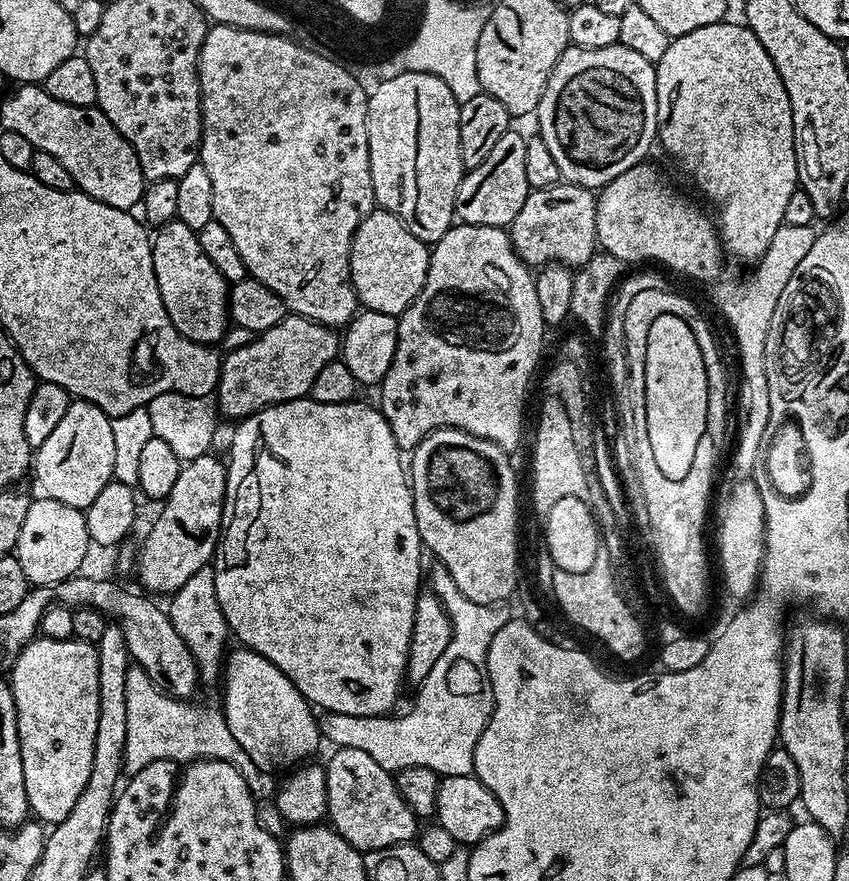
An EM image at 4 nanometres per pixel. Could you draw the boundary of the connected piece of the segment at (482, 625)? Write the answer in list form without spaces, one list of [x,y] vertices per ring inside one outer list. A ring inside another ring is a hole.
[[[436,566],[432,572],[431,591],[440,595],[446,614],[452,623],[452,637],[450,646],[442,653],[442,658],[434,662],[430,674],[426,674],[424,681],[415,689],[416,705],[405,716],[351,716],[337,712],[324,712],[319,717],[320,734],[325,741],[328,740],[336,748],[357,748],[365,754],[370,754],[374,762],[383,764],[392,770],[409,768],[410,766],[426,766],[430,770],[446,776],[471,776],[474,772],[474,750],[478,746],[478,738],[482,738],[482,730],[492,717],[492,683],[488,677],[488,647],[504,625],[505,613],[500,613],[499,607],[491,604],[470,602],[454,586],[454,578],[442,566]]]

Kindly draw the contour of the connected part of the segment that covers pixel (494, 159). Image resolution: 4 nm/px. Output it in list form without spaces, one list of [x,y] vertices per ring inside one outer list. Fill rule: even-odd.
[[[510,130],[502,134],[500,141],[490,150],[490,155],[477,168],[465,171],[464,177],[456,184],[454,216],[459,223],[507,229],[514,222],[530,191],[526,182],[527,145],[526,136]]]

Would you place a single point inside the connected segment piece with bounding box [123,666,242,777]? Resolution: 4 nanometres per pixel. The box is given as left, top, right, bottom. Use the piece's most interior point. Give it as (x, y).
(158, 727)

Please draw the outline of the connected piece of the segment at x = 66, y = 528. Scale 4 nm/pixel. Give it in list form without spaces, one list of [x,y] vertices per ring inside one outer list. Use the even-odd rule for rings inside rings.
[[[36,498],[30,510],[26,510],[26,522],[22,525],[14,555],[26,573],[29,585],[51,586],[77,575],[88,544],[86,518],[81,509],[66,506],[66,502]]]

